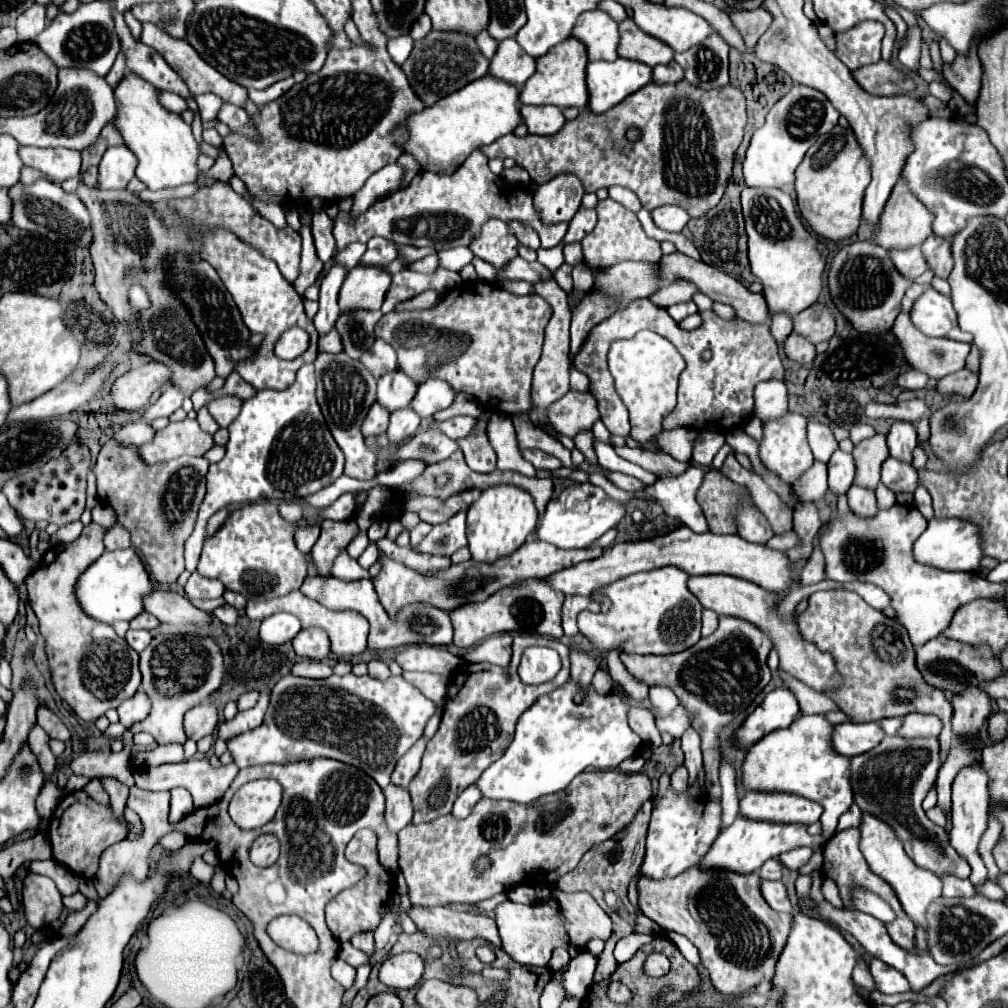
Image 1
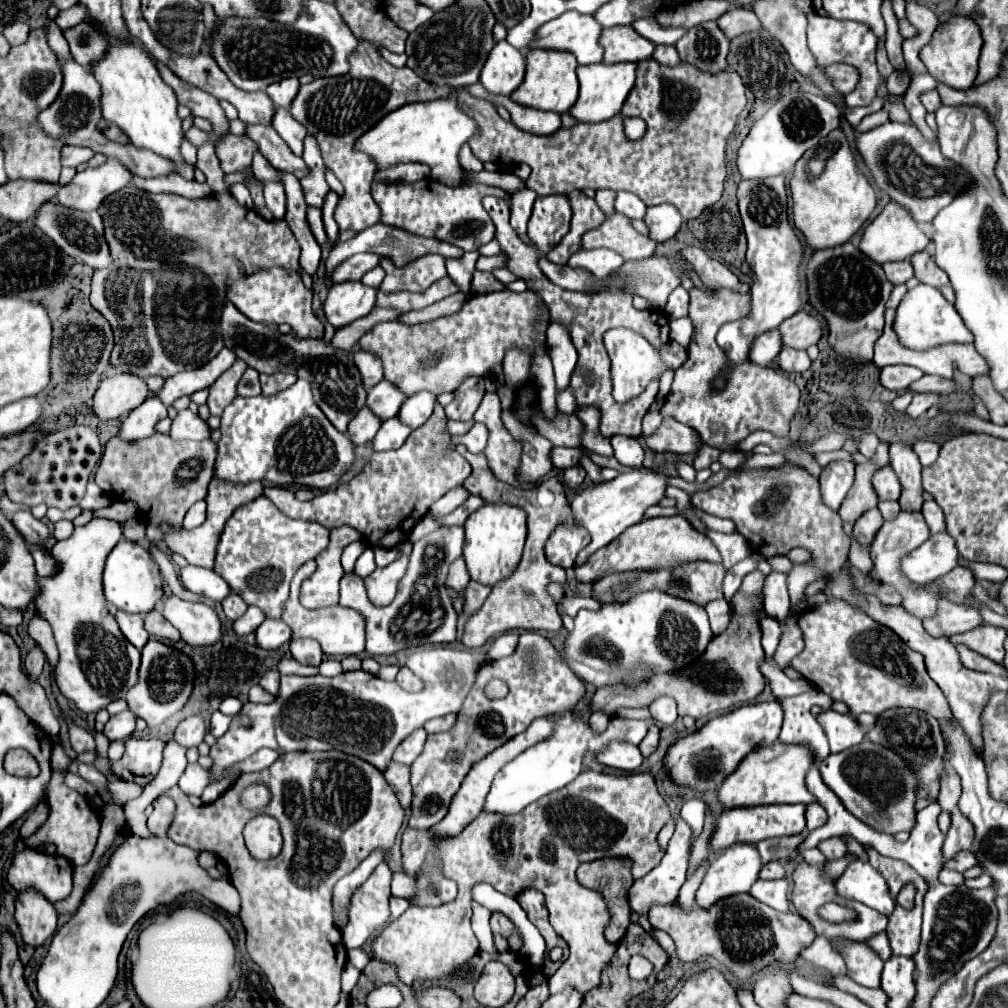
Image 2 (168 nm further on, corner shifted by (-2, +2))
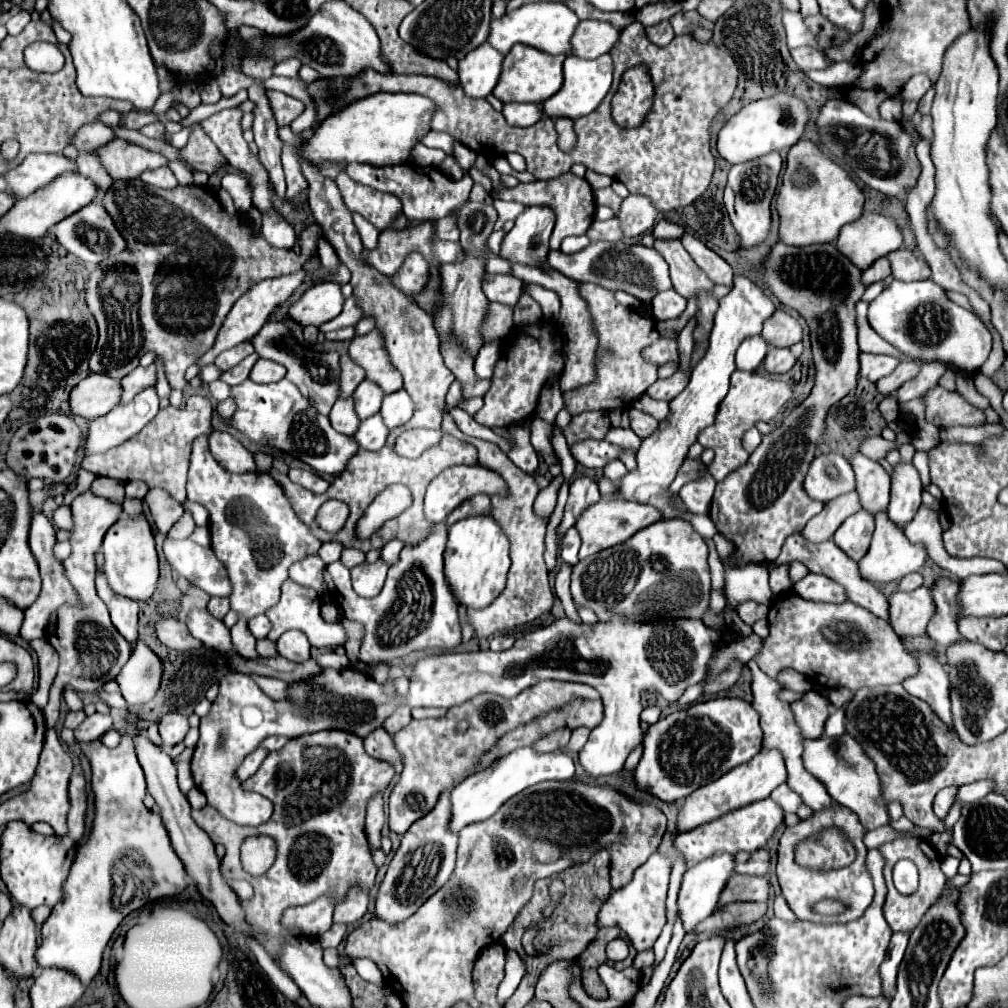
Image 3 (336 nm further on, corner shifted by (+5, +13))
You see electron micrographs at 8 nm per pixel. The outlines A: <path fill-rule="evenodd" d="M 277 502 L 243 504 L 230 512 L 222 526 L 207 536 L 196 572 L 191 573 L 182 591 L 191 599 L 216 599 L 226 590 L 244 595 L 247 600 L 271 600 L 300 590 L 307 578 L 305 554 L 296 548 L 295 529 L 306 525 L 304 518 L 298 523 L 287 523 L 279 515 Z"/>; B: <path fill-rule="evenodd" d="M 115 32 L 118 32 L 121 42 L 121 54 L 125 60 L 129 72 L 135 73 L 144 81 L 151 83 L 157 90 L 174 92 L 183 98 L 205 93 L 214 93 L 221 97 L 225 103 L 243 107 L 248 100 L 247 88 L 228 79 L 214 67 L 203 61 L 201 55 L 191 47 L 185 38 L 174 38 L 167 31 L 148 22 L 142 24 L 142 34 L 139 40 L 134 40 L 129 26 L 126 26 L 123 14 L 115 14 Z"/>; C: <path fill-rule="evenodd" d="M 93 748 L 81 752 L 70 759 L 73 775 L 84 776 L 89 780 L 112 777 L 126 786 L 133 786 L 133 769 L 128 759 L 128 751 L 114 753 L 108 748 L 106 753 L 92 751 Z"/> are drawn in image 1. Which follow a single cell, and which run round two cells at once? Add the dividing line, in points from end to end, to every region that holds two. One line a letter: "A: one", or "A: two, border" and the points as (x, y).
A: two, border (196, 572), (202, 576), (217, 579), (227, 589)
B: two, border (138, 41), (151, 46), (161, 56), (180, 77), (191, 95)
C: one

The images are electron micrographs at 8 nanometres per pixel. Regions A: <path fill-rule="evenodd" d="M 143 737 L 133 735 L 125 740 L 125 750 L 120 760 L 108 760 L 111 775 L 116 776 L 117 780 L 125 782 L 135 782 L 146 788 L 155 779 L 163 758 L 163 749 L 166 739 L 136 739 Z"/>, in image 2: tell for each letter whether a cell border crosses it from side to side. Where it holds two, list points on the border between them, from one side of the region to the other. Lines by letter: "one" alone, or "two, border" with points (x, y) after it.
A: one

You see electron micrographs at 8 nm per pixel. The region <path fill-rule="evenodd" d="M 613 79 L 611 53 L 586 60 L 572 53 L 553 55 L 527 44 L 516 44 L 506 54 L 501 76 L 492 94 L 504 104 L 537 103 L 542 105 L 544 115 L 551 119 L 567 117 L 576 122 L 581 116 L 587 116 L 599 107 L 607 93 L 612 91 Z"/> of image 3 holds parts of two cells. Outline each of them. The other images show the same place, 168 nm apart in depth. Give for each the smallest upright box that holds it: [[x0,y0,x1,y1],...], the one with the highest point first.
[[494,44,566,105],[542,53,614,122]]

